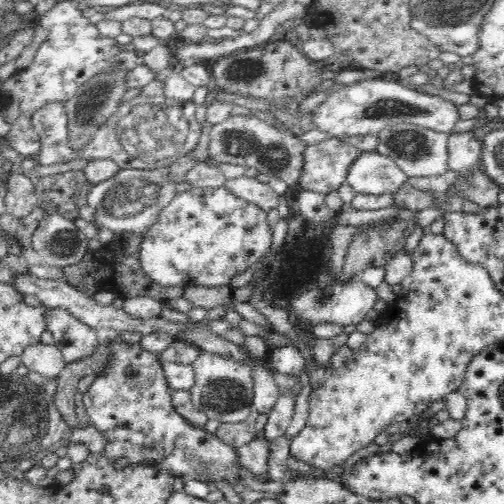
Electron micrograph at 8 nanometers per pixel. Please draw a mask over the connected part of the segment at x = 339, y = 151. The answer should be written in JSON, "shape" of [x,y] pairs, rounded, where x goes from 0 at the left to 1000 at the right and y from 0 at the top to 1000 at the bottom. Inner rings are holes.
{"shape":[[[667,270],[603,298],[603,333],[583,377],[637,383],[669,379],[688,361],[694,329],[718,310],[704,290],[679,282]]]}

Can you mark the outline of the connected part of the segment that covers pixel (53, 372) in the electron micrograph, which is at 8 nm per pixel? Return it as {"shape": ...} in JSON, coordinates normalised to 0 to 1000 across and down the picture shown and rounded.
{"shape":[[[83,677],[48,690],[42,716],[56,736],[71,738],[109,756],[133,724],[123,696],[111,683],[83,683]]]}

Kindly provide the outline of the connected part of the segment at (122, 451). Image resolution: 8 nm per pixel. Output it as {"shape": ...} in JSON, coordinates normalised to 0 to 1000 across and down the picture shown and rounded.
{"shape":[[[240,671],[218,675],[226,706],[210,744],[194,744],[192,754],[163,784],[165,804],[177,821],[177,837],[210,867],[214,881],[206,903],[226,915],[248,907],[258,921],[290,921],[325,931],[345,946],[395,948],[409,942],[409,952],[444,950],[456,964],[474,970],[476,925],[470,921],[470,899],[454,881],[437,873],[427,859],[389,849],[369,837],[339,804],[335,770],[325,752],[325,736],[317,724],[317,702],[302,702],[278,690],[276,679],[256,683]]]}

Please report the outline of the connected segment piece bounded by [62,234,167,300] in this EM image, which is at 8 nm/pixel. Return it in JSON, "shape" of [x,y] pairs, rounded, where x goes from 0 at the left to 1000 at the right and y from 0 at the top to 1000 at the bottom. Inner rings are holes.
{"shape":[[[228,464],[226,476],[206,492],[198,492],[198,496],[175,494],[171,508],[155,524],[123,532],[123,554],[157,579],[183,591],[200,577],[222,579],[226,589],[244,595],[282,587],[312,593],[317,583],[323,587],[331,573],[308,567],[306,560],[296,556],[280,536],[278,518],[274,518],[280,472],[268,464]]]}

